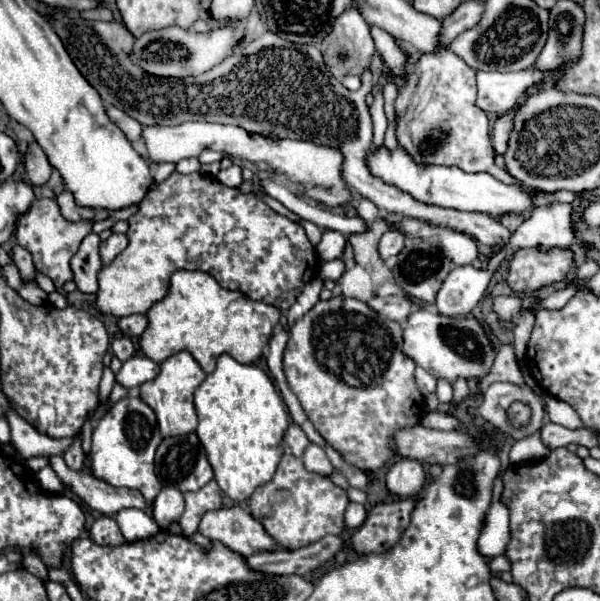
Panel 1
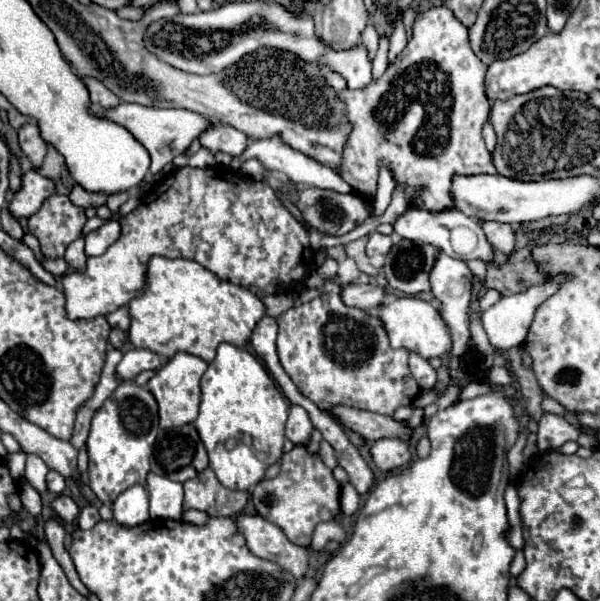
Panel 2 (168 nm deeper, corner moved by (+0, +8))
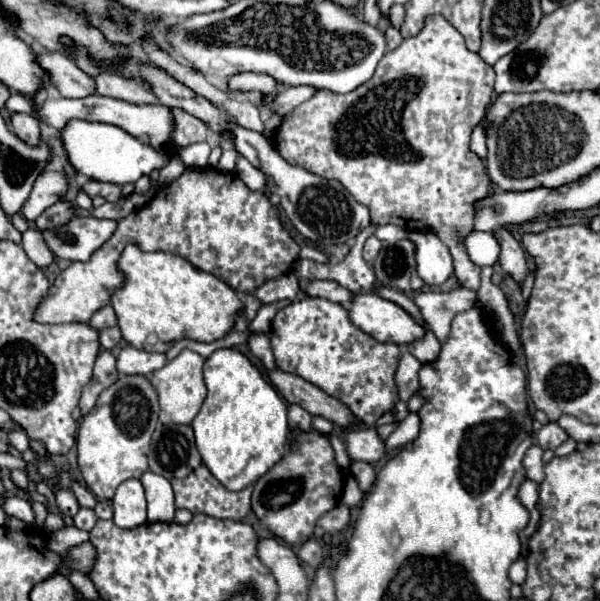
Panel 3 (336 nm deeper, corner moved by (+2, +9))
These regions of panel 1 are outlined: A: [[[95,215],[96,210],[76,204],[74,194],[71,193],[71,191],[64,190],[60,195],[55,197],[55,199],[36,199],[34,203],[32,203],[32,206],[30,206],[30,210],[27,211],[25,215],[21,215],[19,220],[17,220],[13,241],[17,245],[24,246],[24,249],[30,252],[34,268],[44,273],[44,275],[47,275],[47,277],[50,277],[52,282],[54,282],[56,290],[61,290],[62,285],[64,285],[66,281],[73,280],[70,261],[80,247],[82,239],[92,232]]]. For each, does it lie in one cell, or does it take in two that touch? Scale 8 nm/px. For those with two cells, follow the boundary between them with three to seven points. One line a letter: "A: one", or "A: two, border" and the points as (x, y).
A: two, border (55, 199), (61, 213), (69, 220), (92, 220)

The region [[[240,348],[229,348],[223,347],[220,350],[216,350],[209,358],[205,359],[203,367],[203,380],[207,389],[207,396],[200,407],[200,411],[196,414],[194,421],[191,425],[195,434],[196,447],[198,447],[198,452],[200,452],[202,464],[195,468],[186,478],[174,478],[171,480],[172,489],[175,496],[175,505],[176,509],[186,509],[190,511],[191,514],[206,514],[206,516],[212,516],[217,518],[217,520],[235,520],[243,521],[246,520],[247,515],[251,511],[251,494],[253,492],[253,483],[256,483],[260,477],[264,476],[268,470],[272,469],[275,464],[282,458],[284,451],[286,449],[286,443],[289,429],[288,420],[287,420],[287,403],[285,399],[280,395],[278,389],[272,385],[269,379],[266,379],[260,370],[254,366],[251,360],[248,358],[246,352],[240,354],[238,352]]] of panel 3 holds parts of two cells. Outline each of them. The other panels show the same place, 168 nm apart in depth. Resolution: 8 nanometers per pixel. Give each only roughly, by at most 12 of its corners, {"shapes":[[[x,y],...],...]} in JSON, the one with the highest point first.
{"shapes":[[[240,348],[205,359],[191,425],[230,491],[282,458],[287,403]],[[202,463],[171,480],[176,509],[246,520],[253,485],[226,489]]]}

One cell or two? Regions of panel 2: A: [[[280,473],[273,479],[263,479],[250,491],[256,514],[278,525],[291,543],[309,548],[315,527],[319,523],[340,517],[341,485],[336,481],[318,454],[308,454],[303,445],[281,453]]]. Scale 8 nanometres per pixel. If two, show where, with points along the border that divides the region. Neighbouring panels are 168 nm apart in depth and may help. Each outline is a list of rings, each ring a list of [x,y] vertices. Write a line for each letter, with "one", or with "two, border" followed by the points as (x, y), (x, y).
A: one

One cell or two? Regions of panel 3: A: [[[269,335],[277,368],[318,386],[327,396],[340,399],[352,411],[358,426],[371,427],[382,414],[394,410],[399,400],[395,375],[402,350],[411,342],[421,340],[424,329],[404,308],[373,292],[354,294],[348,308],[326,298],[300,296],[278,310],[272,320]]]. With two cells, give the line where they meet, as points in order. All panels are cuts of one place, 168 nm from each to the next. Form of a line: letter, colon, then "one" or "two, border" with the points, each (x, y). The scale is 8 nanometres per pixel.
A: two, border (347, 308), (347, 316), (355, 325), (378, 341), (392, 342), (402, 349)

